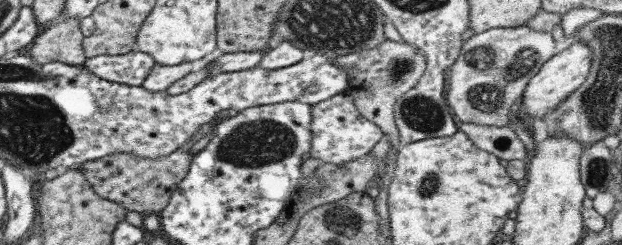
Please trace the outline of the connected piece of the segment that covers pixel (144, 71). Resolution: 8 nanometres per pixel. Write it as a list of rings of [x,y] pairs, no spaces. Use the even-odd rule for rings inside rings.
[[[129,52],[125,55],[98,55],[86,58],[83,64],[98,78],[126,86],[140,87],[148,74],[156,67],[156,61],[145,52]]]

